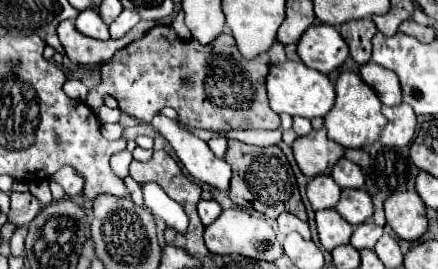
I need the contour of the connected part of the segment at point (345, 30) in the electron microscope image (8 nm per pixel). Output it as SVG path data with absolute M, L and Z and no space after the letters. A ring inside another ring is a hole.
M370 18L364 20L350 20L344 22L340 26L340 34L346 40L346 44L350 46L350 56L358 62L358 64L366 64L370 62L370 52L372 52L372 36L376 34L376 26Z

